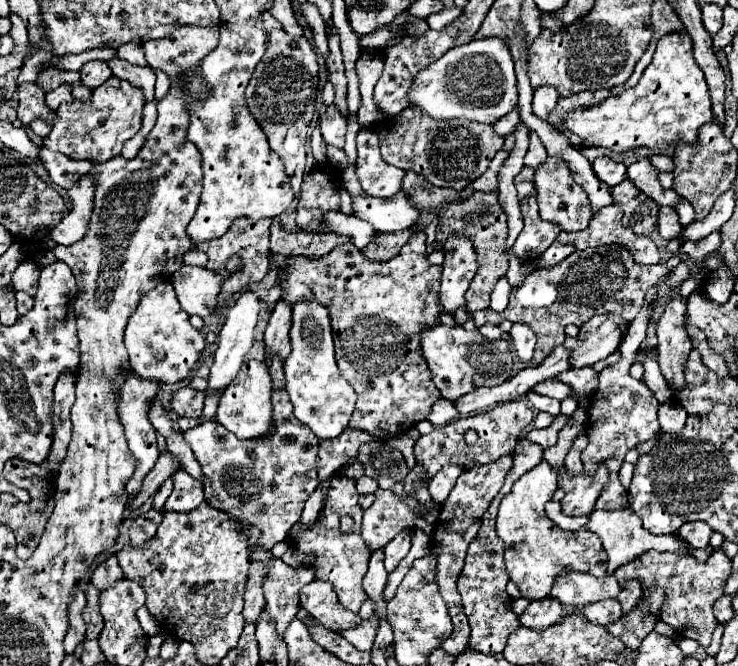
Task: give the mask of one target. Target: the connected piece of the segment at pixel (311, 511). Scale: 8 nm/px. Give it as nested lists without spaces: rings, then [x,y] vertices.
[[[334,472],[334,474],[328,476],[326,480],[320,480],[320,482],[318,482],[316,490],[314,490],[314,492],[308,496],[308,500],[306,500],[306,506],[304,506],[304,512],[302,512],[300,522],[312,524],[312,522],[318,518],[320,508],[322,508],[322,500],[324,500],[324,494],[326,494],[326,490],[328,490],[328,482],[330,482],[334,476],[338,476],[338,474],[340,474],[340,472]]]

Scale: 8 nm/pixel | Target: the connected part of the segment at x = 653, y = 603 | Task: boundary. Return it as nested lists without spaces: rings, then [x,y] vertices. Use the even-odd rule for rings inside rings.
[[[658,588],[650,598],[642,598],[642,606],[634,610],[632,614],[626,614],[626,618],[620,618],[618,622],[610,624],[606,630],[620,638],[626,648],[636,650],[640,642],[646,638],[650,630],[654,630],[654,624],[658,622],[660,616],[660,604],[664,600],[664,592]]]

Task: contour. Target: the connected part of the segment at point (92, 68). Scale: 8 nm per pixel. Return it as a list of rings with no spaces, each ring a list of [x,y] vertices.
[[[92,60],[92,62],[86,62],[80,70],[82,74],[82,84],[88,86],[88,88],[98,88],[102,86],[110,76],[112,76],[112,70],[106,62],[102,60]]]

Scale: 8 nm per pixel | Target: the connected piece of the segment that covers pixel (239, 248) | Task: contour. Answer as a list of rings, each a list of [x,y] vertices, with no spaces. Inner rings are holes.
[[[236,218],[232,222],[232,226],[226,230],[224,236],[216,238],[216,240],[204,240],[200,242],[196,248],[200,248],[206,256],[208,256],[208,270],[212,272],[218,272],[222,270],[226,264],[228,264],[228,258],[232,256],[238,256],[242,266],[230,274],[230,278],[226,278],[222,282],[222,290],[220,290],[220,304],[226,304],[226,300],[232,298],[234,292],[238,292],[240,288],[248,288],[256,282],[260,282],[264,278],[264,274],[268,272],[270,268],[270,262],[268,262],[268,252],[270,252],[270,224],[272,220],[270,218],[264,218],[264,220],[248,220],[248,218]]]

